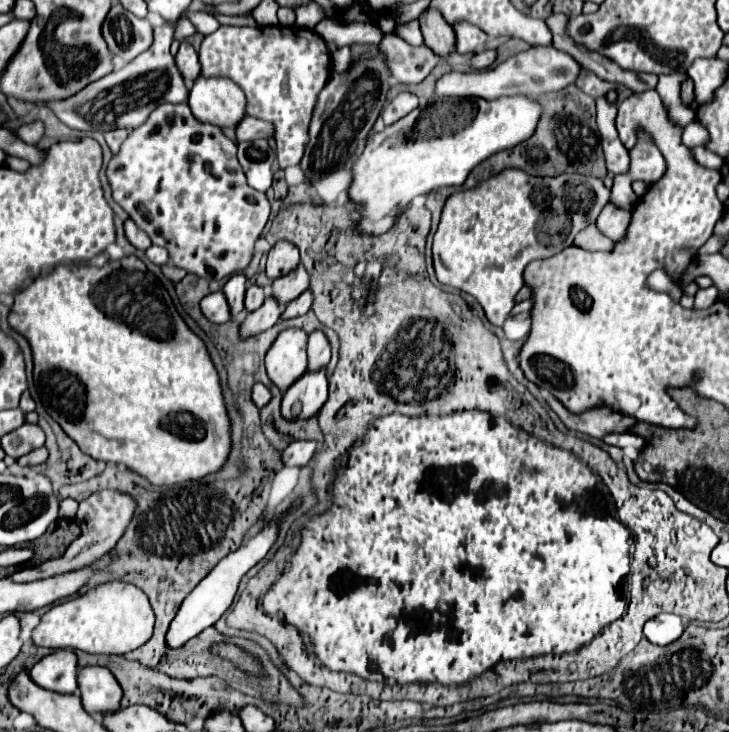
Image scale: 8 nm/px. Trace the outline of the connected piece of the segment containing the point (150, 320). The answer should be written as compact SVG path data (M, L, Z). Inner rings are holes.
M126 256L116 262L106 262L102 268L98 266L64 266L60 264L52 274L36 278L28 288L20 290L14 296L14 306L8 316L10 326L24 334L34 352L34 380L38 380L40 400L46 412L62 426L62 430L80 446L82 452L92 456L94 460L126 464L130 470L148 478L154 486L174 486L188 480L200 480L208 474L214 474L224 468L232 450L232 422L228 418L228 410L224 406L224 392L220 384L218 370L206 350L206 344L186 326L182 316L178 314L168 290L160 284L160 280L146 268L146 264L136 256Z

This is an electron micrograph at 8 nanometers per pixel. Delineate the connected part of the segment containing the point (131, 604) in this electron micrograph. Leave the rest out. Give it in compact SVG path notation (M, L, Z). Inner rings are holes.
M110 582L102 584L82 596L68 598L62 604L54 604L48 608L40 624L32 632L32 640L36 646L42 648L74 648L74 650L84 650L90 654L126 654L136 648L140 648L148 638L152 636L152 626L154 626L154 612L150 608L150 602L144 592L140 592L134 584L128 582Z

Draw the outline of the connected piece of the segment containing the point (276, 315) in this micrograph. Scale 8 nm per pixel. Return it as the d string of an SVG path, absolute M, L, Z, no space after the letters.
M268 296L266 302L256 312L252 312L242 324L242 336L254 336L272 328L280 320L282 312L284 312L284 306L278 304L274 296Z

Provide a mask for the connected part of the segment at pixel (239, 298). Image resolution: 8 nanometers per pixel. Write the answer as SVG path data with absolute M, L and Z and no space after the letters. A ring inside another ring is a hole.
M238 272L238 274L230 276L230 280L226 282L226 286L222 288L222 292L226 294L228 304L230 304L230 308L232 308L232 316L234 316L234 314L238 314L238 312L244 308L246 282L248 282L248 278L246 278L242 272Z

